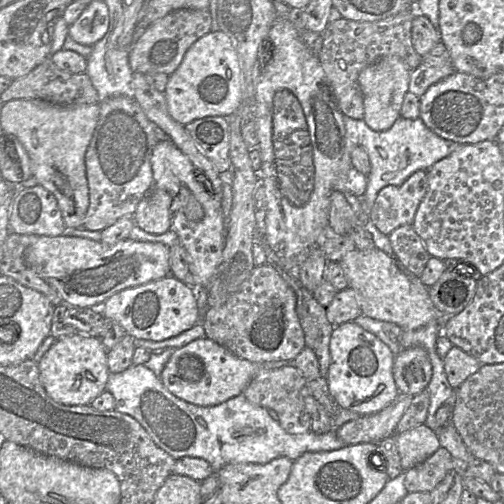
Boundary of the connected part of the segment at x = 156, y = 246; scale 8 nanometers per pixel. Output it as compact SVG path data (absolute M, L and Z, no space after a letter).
M65 235L39 236L24 252L26 264L34 270L60 296L68 306L97 308L112 295L124 289L134 288L170 274L169 248L162 243L137 242L125 239L114 245L80 237Z

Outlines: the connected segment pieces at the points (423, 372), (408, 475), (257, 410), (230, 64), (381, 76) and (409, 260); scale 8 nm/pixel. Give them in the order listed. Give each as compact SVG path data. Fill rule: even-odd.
M407 348L394 357L393 379L399 393L416 396L426 390L431 376L431 362L423 348Z
M442 448L432 454L421 464L402 471L405 473L403 485L409 493L432 492L445 478L449 470L456 467L450 453Z
M144 364L131 365L118 374L110 373L106 390L115 398L114 410L133 417L144 428L152 441L174 460L183 457L201 458L211 466L213 473L228 464L265 464L278 457L294 461L307 452L332 451L346 446L338 439L334 429L324 434L316 434L310 430L303 434L285 432L279 422L270 417L267 409L251 404L243 394L216 406L201 407L188 403L171 394L162 384L160 377L157 377Z
M218 30L209 32L194 42L185 52L177 69L168 76L164 96L169 115L183 126L199 118L228 117L234 113L241 105L241 69L231 39Z
M386 56L364 68L358 77L363 95L363 121L374 131L386 131L400 117L405 94L408 92L411 71L397 56Z
M412 226L399 227L388 237L396 260L419 278L431 256Z

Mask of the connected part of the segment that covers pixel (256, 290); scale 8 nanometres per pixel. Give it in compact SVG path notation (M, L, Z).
M267 263L255 266L250 277L224 304L204 312L201 324L205 337L226 348L237 357L253 363L292 363L305 347L305 338L296 313L296 295L285 279L287 275L295 276L291 272L283 272Z

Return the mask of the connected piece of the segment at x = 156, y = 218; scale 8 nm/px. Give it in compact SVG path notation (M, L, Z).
M153 187L140 200L132 216L136 226L150 234L164 234L171 225L171 196Z

